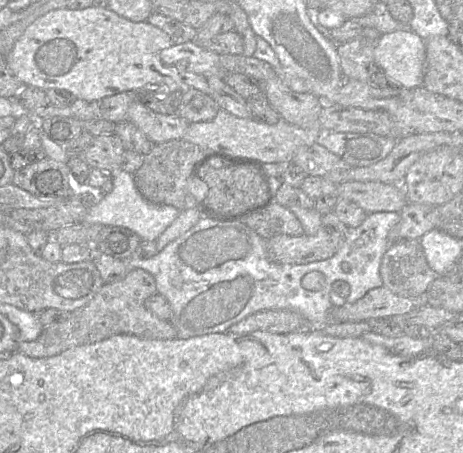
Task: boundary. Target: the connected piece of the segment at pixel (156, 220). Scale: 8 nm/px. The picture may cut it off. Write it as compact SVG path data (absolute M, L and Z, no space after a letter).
M121 168L109 174L113 183L112 191L88 210L82 222L128 228L138 234L142 240L156 241L178 217L180 211L170 205L153 204L147 201L136 188L133 175Z

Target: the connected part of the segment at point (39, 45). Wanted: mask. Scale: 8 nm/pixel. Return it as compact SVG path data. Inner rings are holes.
M89 6L80 10L62 8L52 10L37 18L27 27L6 55L9 70L23 86L33 86L43 90L63 89L76 99L100 101L126 91L148 93L150 89L184 91L184 83L178 69L166 66L160 59L163 49L174 45L170 36L160 28L144 22L133 22L107 8Z

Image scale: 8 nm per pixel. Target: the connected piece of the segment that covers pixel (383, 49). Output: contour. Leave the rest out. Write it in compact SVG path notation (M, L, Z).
M410 28L383 34L374 50L374 61L397 87L421 87L426 66L425 40Z

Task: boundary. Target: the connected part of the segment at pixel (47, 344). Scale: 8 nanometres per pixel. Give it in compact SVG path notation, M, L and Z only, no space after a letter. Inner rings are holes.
M140 268L131 269L121 281L105 283L87 304L72 311L66 320L44 327L36 340L20 343L15 352L31 358L47 358L72 347L96 343L118 334L145 339L174 339L177 332L171 323L158 318L144 305L145 300L156 293L156 282L150 273Z

